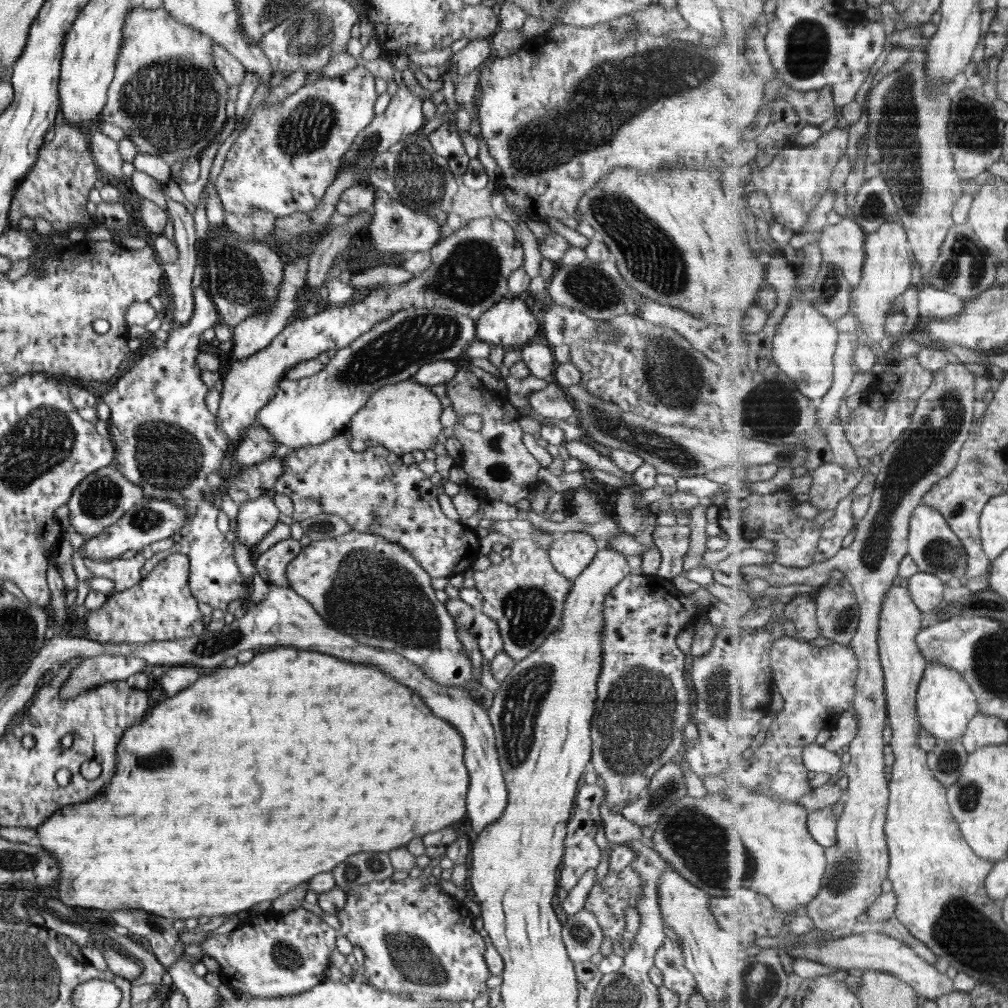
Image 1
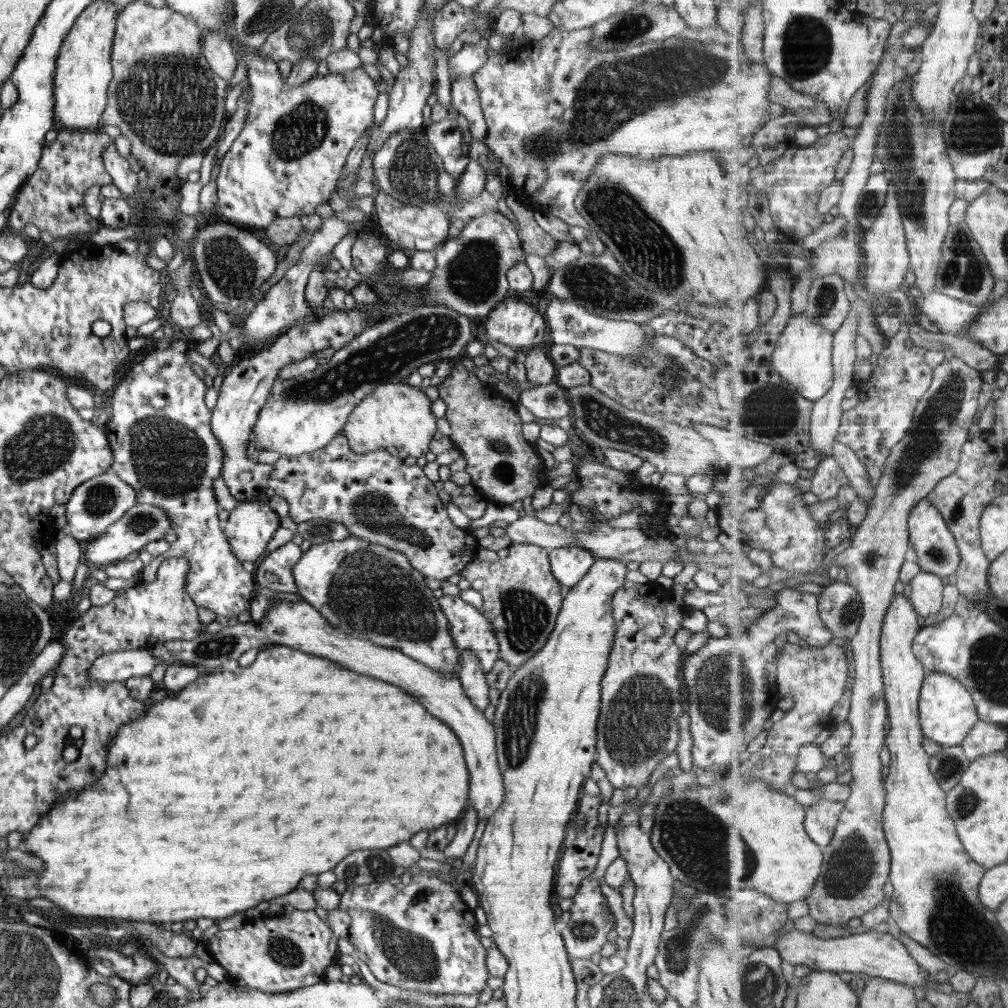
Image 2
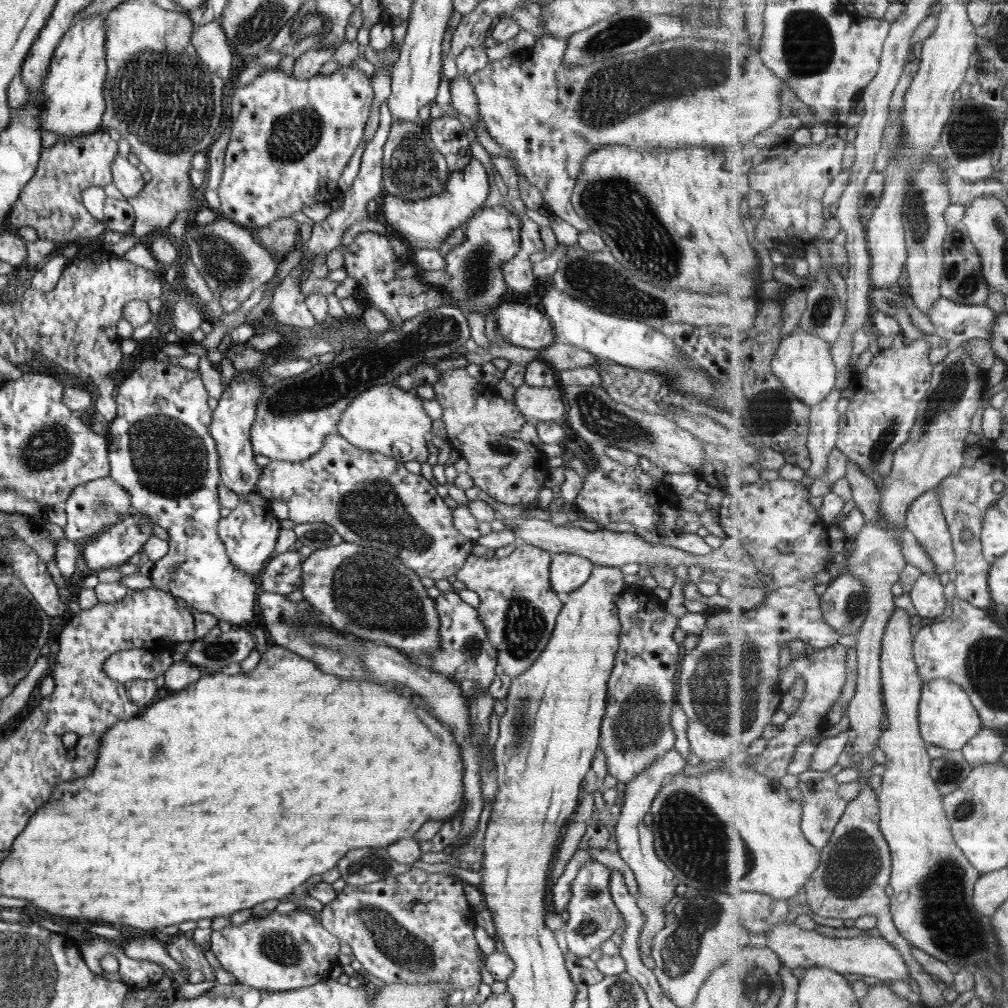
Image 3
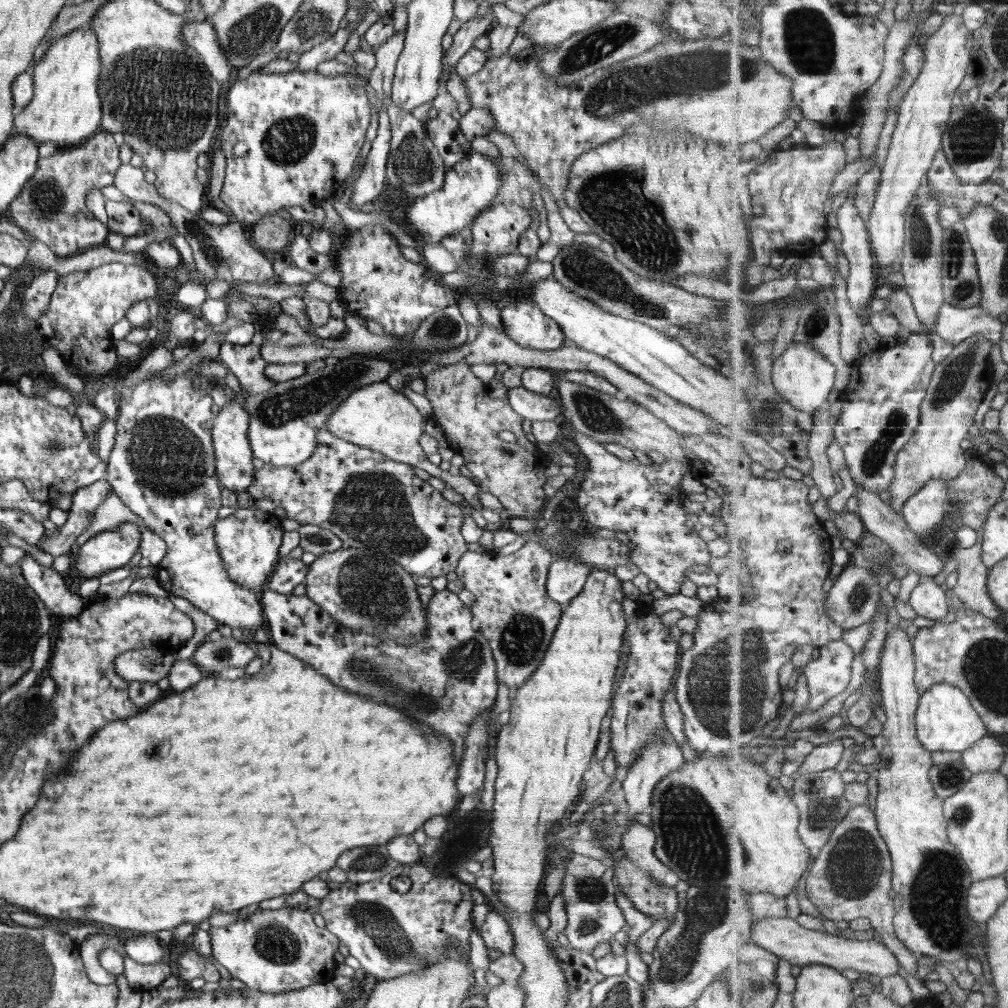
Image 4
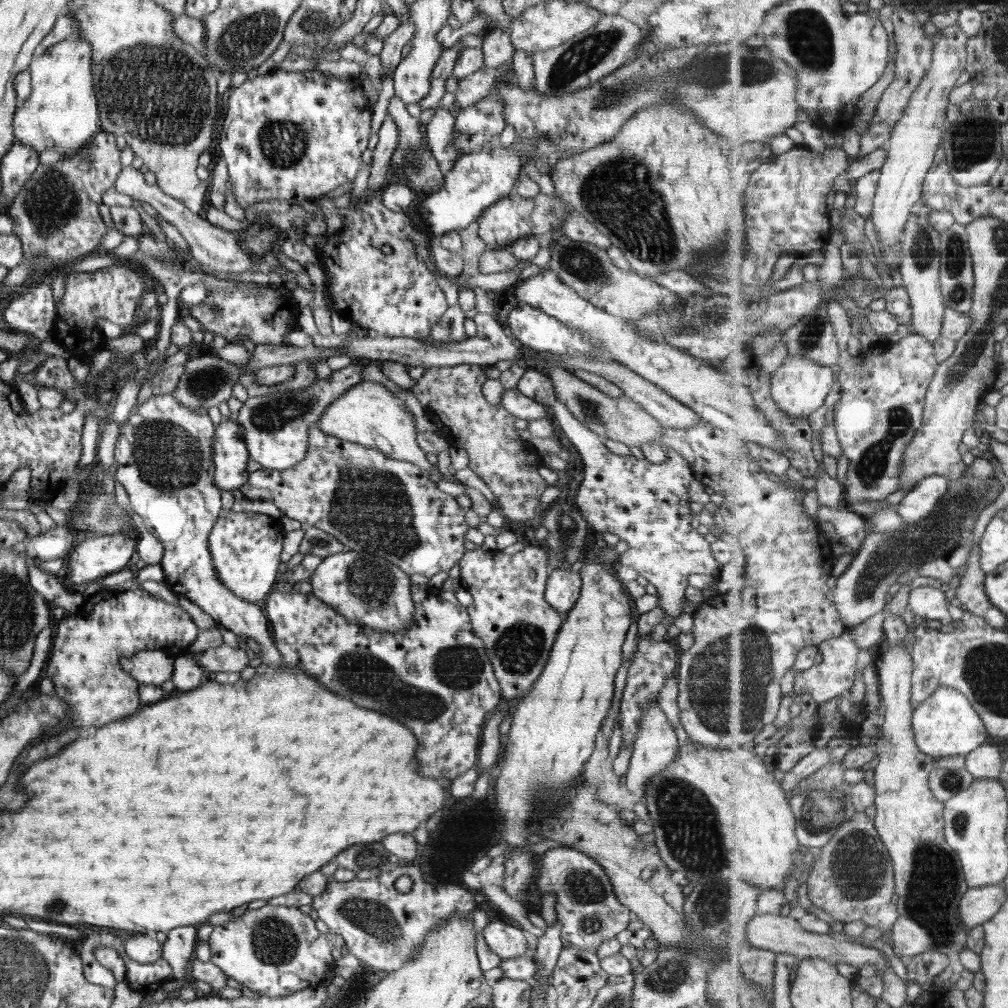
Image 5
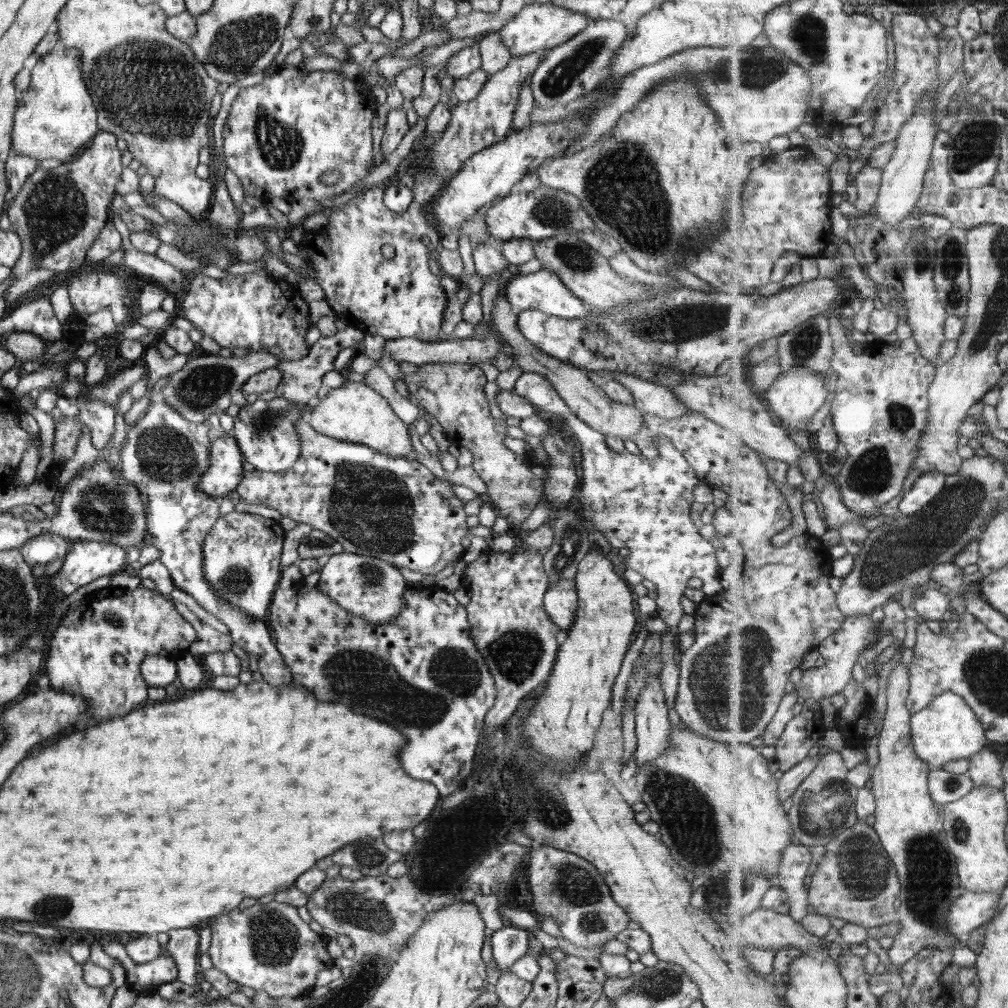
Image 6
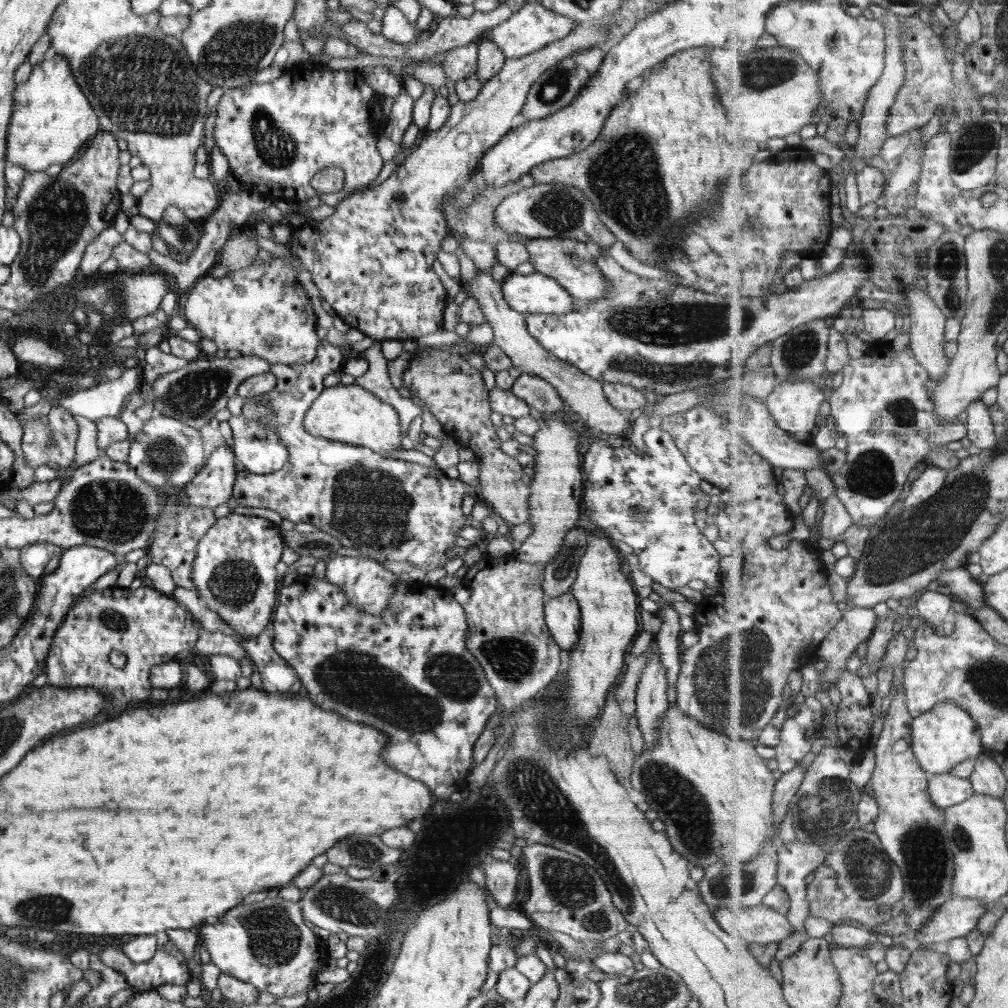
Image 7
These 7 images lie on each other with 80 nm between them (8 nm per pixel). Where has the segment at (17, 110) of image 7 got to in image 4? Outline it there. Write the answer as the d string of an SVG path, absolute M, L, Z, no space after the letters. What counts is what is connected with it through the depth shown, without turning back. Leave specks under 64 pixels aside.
M92 26L77 28L52 42L40 61L34 61L30 72L33 76L33 97L20 114L14 115L14 131L31 136L39 145L53 140L58 148L83 143L101 130L102 105L98 94L101 73L99 40Z

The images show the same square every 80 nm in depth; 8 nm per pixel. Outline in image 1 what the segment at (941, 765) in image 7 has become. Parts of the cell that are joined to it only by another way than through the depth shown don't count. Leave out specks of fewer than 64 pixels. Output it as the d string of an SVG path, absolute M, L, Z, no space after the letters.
M931 663L919 688L919 713L923 726L939 740L960 740L981 711L979 696L964 673L944 663Z

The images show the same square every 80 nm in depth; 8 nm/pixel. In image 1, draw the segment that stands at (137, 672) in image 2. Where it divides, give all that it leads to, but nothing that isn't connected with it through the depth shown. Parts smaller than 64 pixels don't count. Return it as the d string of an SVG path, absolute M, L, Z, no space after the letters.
M102 654L85 657L69 674L60 687L59 695L62 699L74 698L81 692L114 682L126 680L136 672L144 672L150 668L145 660L135 656L117 654Z

